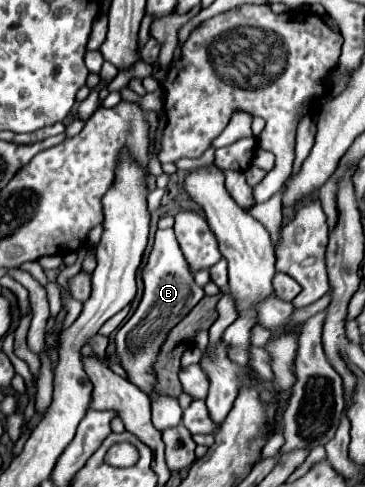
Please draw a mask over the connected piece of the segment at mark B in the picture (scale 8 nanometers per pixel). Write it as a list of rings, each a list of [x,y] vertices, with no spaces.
[[[171,228],[155,232],[153,248],[147,256],[147,264],[143,266],[141,278],[145,284],[143,298],[141,298],[135,314],[129,318],[129,322],[117,330],[115,352],[119,356],[119,364],[123,366],[123,370],[127,374],[127,380],[131,380],[131,384],[139,386],[139,390],[143,390],[151,398],[153,424],[159,430],[165,430],[165,428],[177,426],[181,422],[183,410],[181,410],[177,398],[157,392],[157,388],[155,388],[157,376],[155,376],[153,364],[157,362],[161,346],[167,340],[169,332],[179,324],[181,318],[185,318],[199,304],[199,300],[205,296],[205,292],[195,282],[191,270],[187,270],[187,260],[183,258],[183,252],[179,250],[179,242]]]

